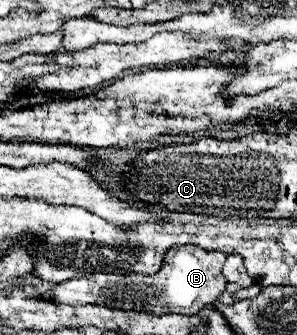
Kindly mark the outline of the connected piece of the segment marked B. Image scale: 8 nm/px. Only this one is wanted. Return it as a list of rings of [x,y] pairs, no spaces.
[[[174,246],[164,258],[164,266],[160,272],[146,276],[146,274],[102,274],[102,272],[92,272],[84,274],[80,278],[72,278],[66,282],[60,282],[54,286],[52,294],[48,296],[56,304],[72,304],[72,306],[82,306],[82,304],[100,304],[108,308],[122,308],[122,310],[136,310],[136,312],[148,312],[154,316],[162,314],[198,314],[202,308],[218,300],[218,294],[226,288],[226,280],[222,276],[222,266],[224,266],[226,254],[222,252],[206,252],[198,246]]]

